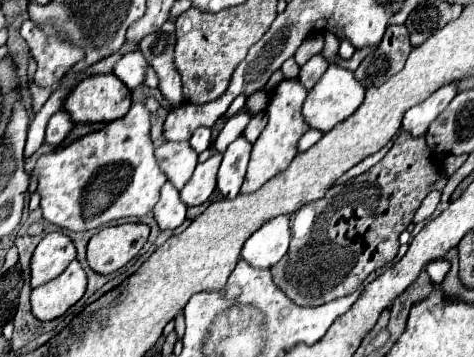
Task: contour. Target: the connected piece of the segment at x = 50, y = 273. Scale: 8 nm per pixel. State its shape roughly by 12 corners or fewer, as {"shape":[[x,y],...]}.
{"shape":[[58,231],[38,243],[32,289],[58,277],[74,259],[72,239]]}

